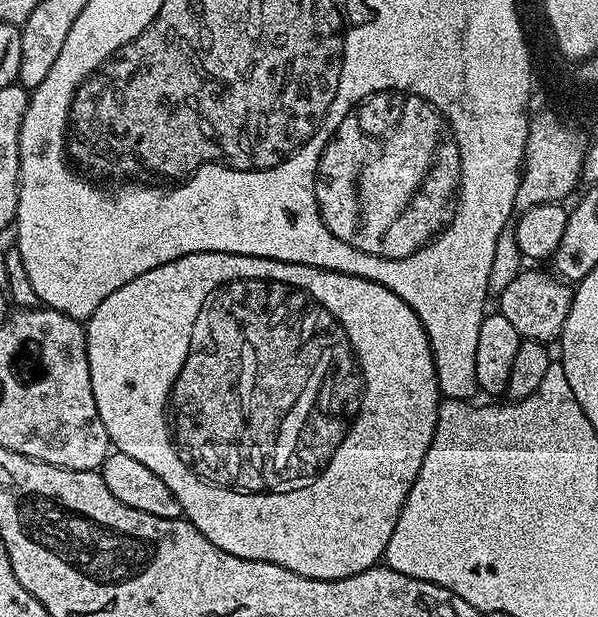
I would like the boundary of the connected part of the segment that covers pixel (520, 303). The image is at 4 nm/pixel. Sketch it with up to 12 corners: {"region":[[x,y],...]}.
{"region":[[525,268],[498,294],[498,311],[525,341],[552,343],[573,286]]}

